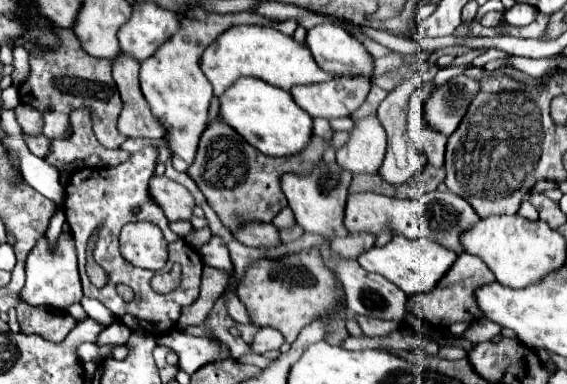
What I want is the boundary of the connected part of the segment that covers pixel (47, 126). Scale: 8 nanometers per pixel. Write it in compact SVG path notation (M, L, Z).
M56 29L56 33L60 37L58 47L36 47L30 53L30 75L18 87L20 101L42 113L42 135L48 139L60 139L64 135L68 129L68 117L74 109L88 109L94 119L96 139L104 147L120 147L126 137L116 127L118 115L122 111L122 99L112 79L112 63L108 59L98 59L84 53L70 29Z

